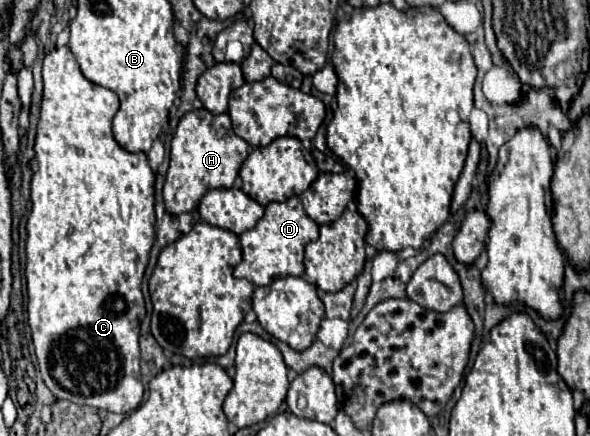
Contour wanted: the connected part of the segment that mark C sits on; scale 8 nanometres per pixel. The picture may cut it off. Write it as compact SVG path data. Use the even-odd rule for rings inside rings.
M60 47L50 51L44 57L42 65L42 77L44 77L44 99L42 99L42 113L36 127L36 161L38 171L32 177L30 185L30 201L32 209L28 213L26 223L26 281L28 281L28 325L32 331L32 343L40 365L40 375L46 387L52 391L56 399L68 399L78 405L90 405L98 409L108 409L112 413L130 413L134 411L144 395L142 387L142 375L140 375L140 347L138 347L138 333L140 333L140 319L142 319L142 277L144 269L148 265L150 249L156 241L154 231L154 171L148 165L148 157L144 153L130 153L124 151L114 135L112 135L112 117L118 111L118 97L106 87L100 87L92 81L88 81L80 67L76 65L76 59L68 47Z

